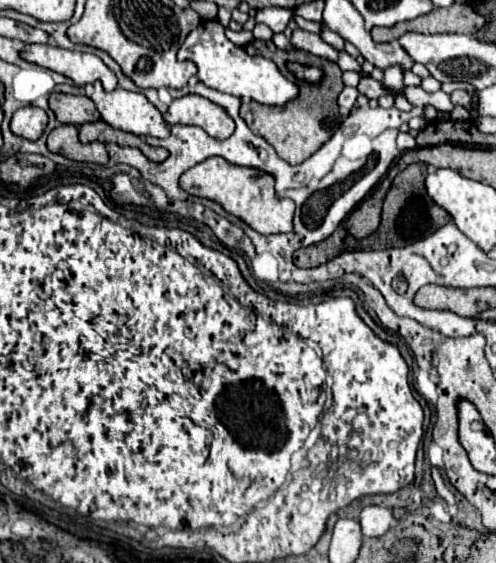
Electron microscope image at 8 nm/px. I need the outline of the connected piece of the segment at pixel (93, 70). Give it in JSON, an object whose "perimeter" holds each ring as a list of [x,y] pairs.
{"perimeter":[[[26,44],[20,54],[28,62],[72,78],[78,86],[86,86],[100,80],[104,90],[118,88],[116,74],[96,54],[64,50],[52,44]]]}

